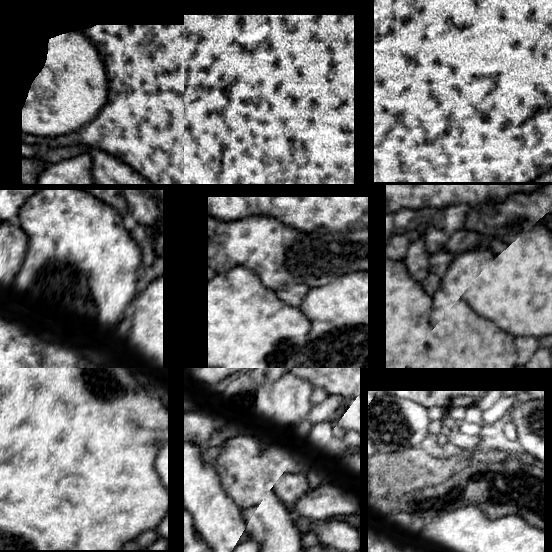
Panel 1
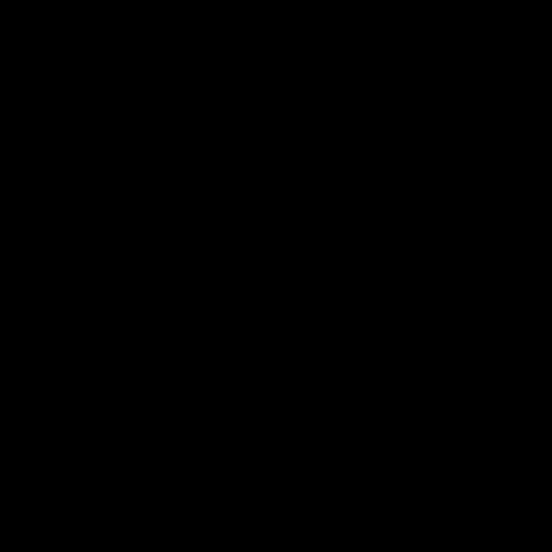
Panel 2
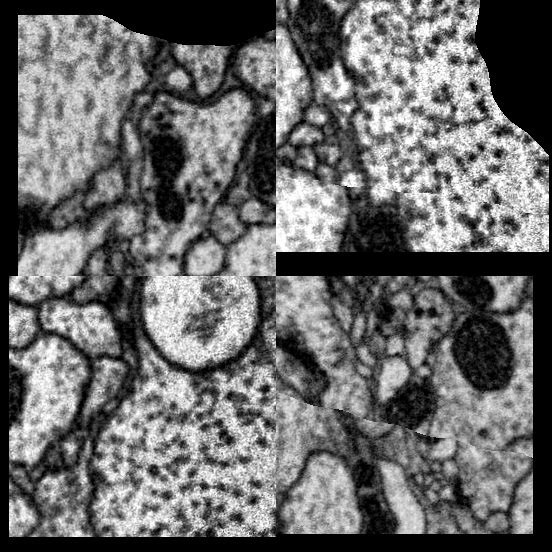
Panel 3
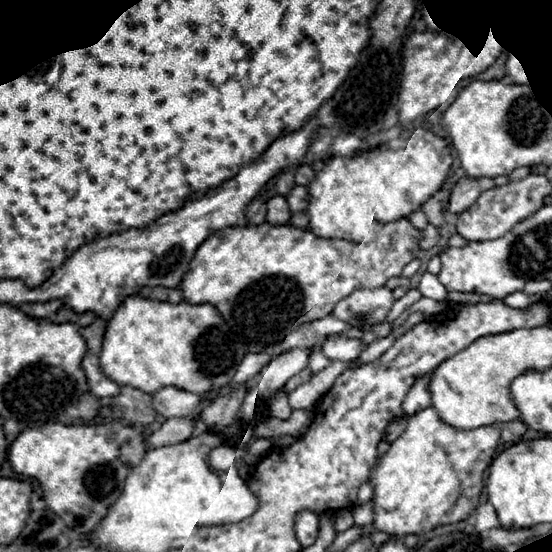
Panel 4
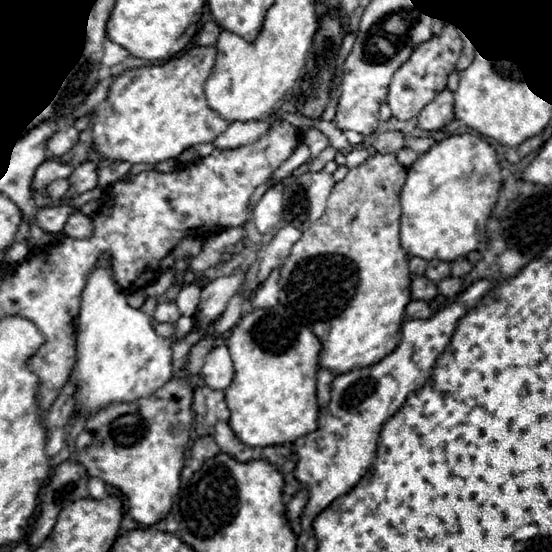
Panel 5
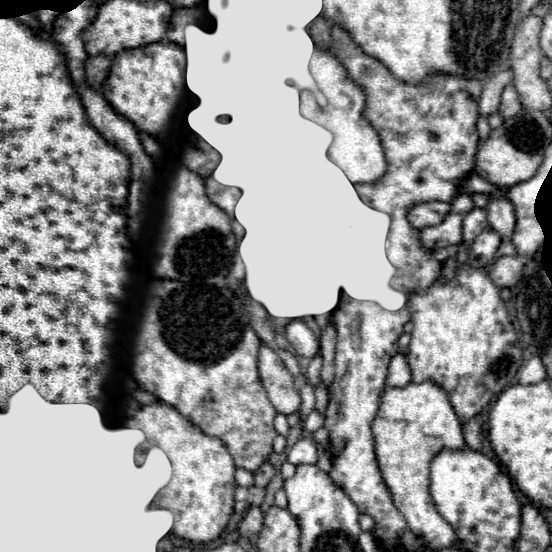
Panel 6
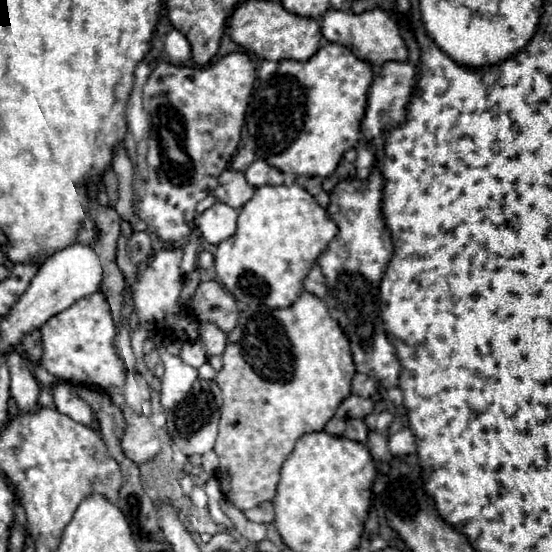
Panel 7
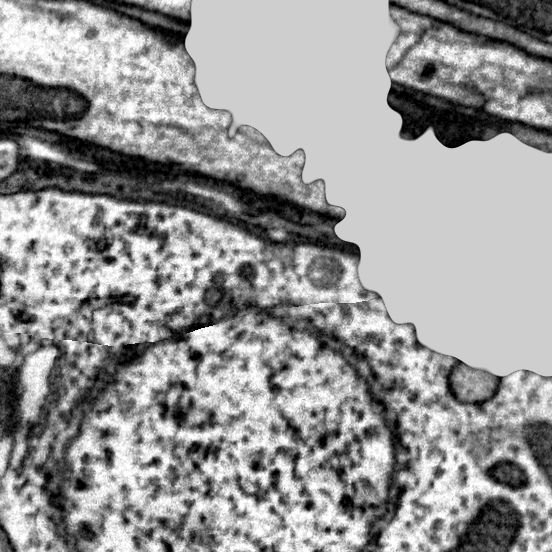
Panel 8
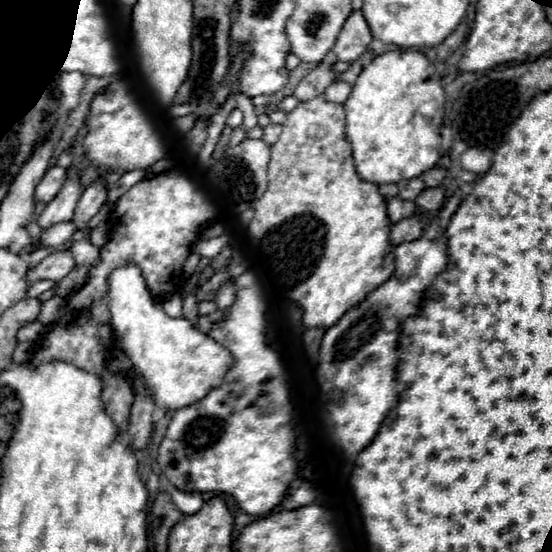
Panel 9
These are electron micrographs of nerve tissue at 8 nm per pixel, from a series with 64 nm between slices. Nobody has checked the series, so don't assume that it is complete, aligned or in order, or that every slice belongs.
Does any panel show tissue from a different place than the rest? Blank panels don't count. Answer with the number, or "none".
8

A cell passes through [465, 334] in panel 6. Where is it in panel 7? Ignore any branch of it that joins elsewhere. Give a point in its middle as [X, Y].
[54, 462]

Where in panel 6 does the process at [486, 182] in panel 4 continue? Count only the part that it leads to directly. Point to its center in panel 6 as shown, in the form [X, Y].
[251, 523]

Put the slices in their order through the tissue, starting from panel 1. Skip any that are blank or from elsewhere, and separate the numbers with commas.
1, 7, 3, 9, 5, 4, 6

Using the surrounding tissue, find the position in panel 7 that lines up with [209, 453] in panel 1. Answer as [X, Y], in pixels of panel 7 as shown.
[86, 290]

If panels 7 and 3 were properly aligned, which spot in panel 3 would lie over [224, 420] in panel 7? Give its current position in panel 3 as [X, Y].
[437, 425]

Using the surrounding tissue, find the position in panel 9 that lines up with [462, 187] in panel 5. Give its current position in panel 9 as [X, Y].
[402, 105]

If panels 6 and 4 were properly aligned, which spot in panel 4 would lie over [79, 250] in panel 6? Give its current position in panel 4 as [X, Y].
[85, 198]

